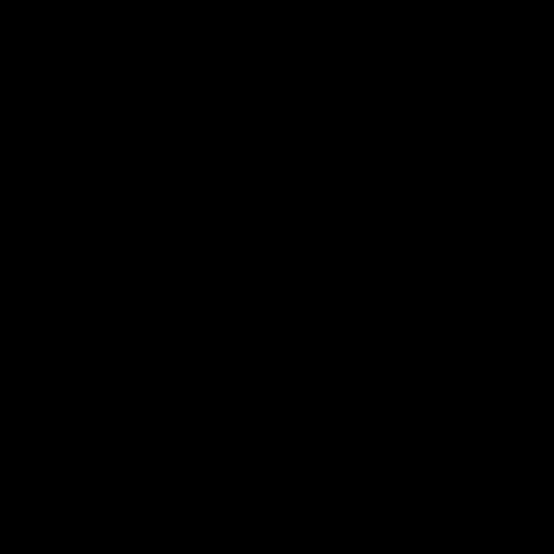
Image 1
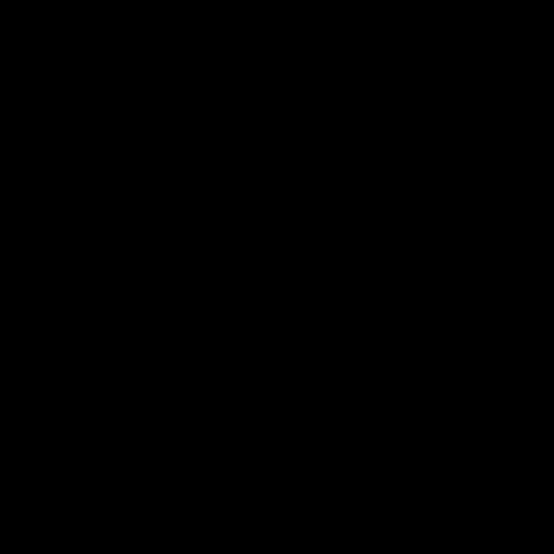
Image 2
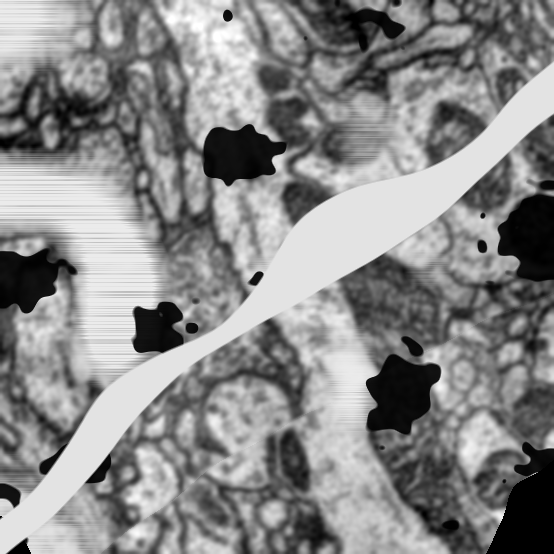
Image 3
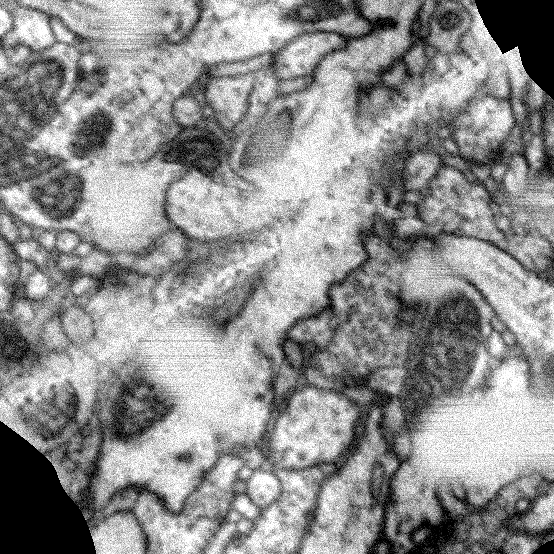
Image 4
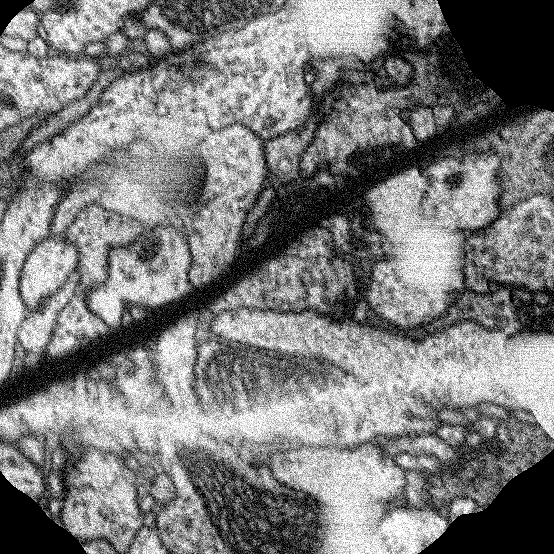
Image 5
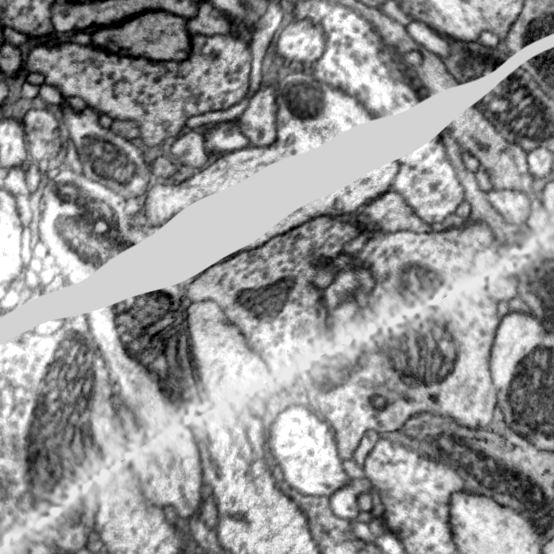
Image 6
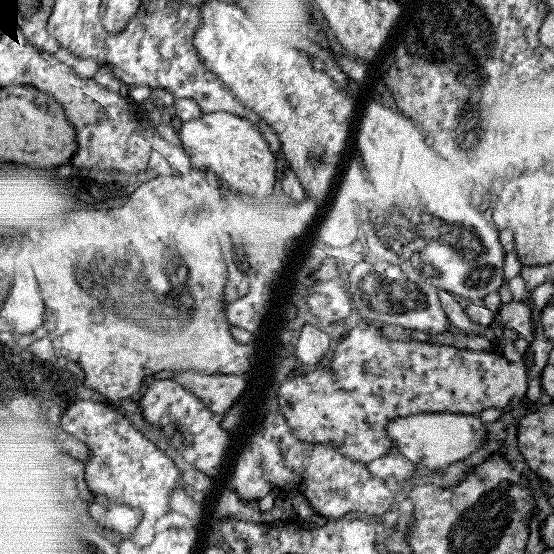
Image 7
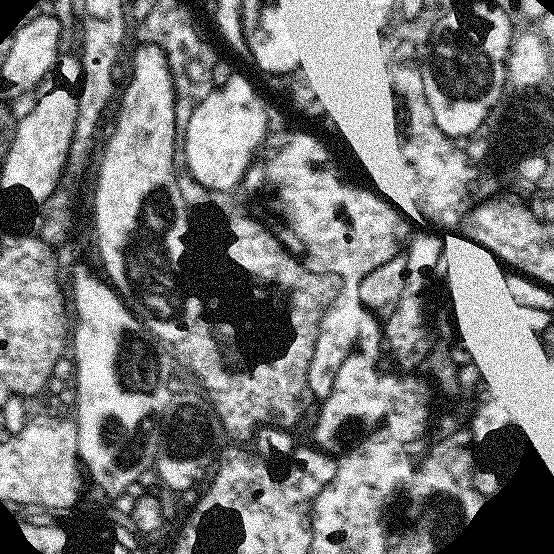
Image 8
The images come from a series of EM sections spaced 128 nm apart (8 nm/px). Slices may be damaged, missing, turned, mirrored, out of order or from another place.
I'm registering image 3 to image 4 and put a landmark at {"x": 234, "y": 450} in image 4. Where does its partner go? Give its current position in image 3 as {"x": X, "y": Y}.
{"x": 310, "y": 482}

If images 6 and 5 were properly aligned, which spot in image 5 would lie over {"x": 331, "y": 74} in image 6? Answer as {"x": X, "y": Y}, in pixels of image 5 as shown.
{"x": 171, "y": 139}

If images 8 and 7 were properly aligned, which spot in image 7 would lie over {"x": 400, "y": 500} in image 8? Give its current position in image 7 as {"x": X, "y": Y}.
{"x": 280, "y": 496}

